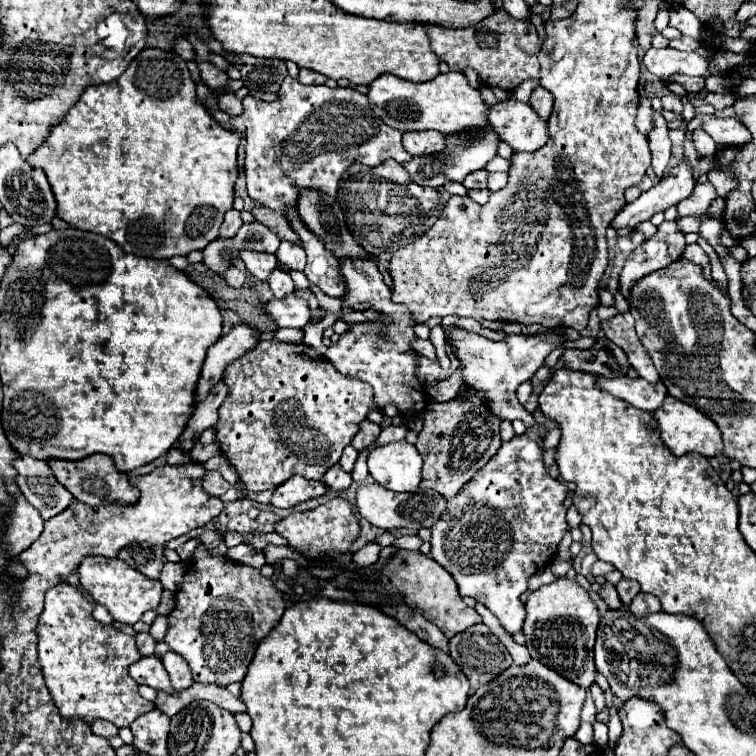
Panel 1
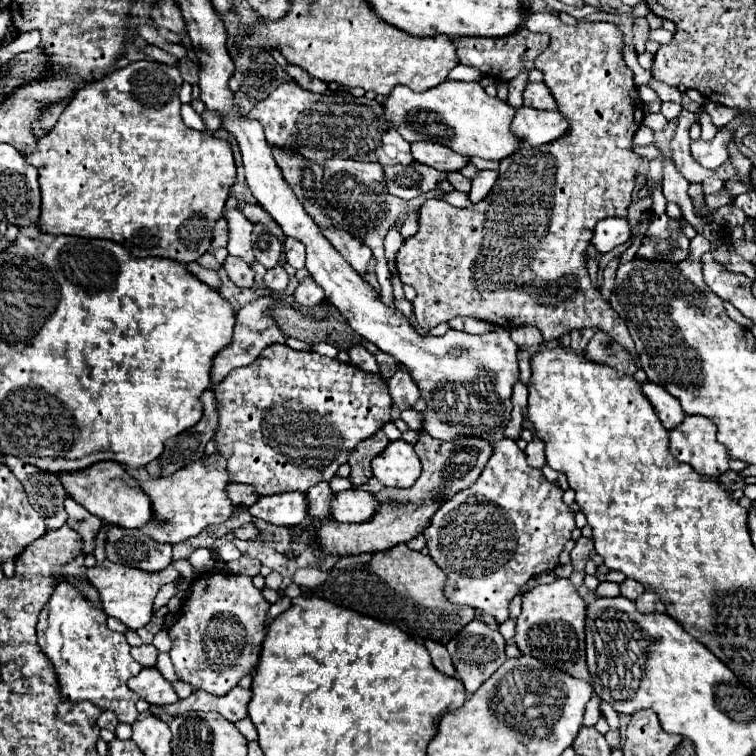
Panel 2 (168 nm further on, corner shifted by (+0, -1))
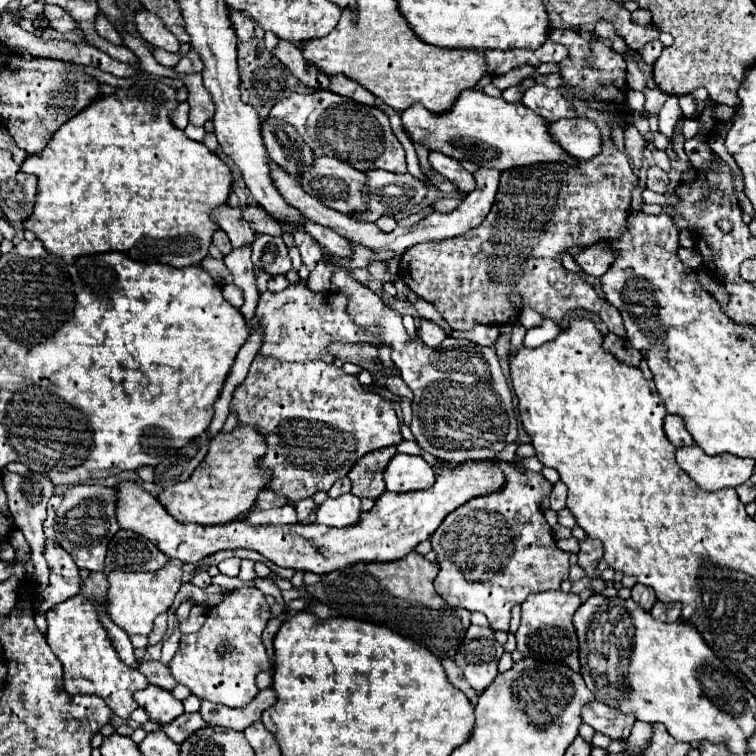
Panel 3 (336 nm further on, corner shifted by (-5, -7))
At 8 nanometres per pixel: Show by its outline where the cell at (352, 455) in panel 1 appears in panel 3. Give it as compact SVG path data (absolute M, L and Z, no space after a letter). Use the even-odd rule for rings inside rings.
M339 478L339 480L335 480L335 484L327 490L327 494L329 494L329 498L337 498L337 496L349 492L349 490L351 490L351 482L349 482L347 478Z

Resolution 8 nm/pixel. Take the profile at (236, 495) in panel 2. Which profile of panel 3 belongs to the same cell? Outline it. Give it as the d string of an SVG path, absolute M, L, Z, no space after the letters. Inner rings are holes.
M261 490L259 496L257 496L257 502L253 508L263 508L263 510L269 510L269 508L275 508L275 506L283 506L287 504L289 500L285 496L279 496L277 492L271 492L271 490Z

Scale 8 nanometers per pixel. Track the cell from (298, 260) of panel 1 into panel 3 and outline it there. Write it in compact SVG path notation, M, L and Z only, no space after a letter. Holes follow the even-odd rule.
M295 230L295 244L297 244L297 248L299 248L299 252L301 252L301 258L303 258L303 264L309 268L309 270L313 270L315 266L317 266L317 262L321 260L321 246L319 244L315 244L315 240L307 234L307 232L303 232L303 230Z

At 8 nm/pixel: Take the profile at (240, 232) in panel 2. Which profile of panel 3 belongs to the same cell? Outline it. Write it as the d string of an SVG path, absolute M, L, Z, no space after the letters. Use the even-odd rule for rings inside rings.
M227 204L215 208L215 210L213 210L213 222L217 224L219 230L223 230L223 232L229 236L233 248L251 244L251 240L255 238L255 232L253 232L251 226L243 220L239 208L231 208L231 206L227 206Z

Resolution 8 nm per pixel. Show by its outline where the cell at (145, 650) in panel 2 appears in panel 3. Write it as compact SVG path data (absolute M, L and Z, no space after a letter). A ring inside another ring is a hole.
M139 662L139 672L145 674L145 678L151 684L155 684L155 686L159 686L163 690L171 692L177 686L177 682L171 676L169 668L165 664L161 664L161 662Z

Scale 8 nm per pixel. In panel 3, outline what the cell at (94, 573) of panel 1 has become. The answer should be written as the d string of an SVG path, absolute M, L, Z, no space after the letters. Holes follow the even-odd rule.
M169 560L167 568L161 568L159 572L121 572L115 570L109 574L109 616L111 620L123 628L127 634L143 634L147 636L153 628L153 620L161 614L167 612L173 604L173 598L177 590L181 588L181 562L179 560Z

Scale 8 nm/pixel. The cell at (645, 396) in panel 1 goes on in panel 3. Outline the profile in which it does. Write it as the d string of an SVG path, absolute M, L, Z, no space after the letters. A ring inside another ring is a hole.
M671 414L665 416L665 434L667 434L669 442L671 442L675 448L691 446L691 444L693 444L693 438L691 438L691 434L683 428L683 420L681 420L679 416L671 416Z

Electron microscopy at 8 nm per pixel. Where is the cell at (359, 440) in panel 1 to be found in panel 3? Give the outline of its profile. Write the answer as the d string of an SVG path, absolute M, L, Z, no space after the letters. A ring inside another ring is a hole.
M387 446L381 450L375 450L367 456L363 456L359 462L349 472L349 480L353 484L351 492L353 496L359 498L371 498L377 500L385 492L385 482L383 482L383 470L387 468L389 460L397 454L395 446Z

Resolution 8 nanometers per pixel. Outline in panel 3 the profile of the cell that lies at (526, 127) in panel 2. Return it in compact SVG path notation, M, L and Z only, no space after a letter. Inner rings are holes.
M569 118L549 124L553 140L579 160L595 158L601 152L599 128L593 120L587 118Z

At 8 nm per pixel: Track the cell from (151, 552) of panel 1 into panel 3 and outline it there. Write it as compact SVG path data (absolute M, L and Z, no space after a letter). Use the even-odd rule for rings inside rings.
M119 530L107 548L107 558L105 558L105 572L113 570L125 570L125 572L155 572L161 570L169 558L151 544L151 540Z

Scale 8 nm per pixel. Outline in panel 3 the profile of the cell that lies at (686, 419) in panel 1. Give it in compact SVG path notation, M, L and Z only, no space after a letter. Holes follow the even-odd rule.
M693 444L677 450L677 464L697 482L697 486L705 490L721 490L745 484L753 474L755 460L735 458L731 454L707 456L697 444Z

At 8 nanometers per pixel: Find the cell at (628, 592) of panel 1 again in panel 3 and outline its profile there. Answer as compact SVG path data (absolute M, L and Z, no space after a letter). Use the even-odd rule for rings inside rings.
M635 584L633 586L633 594L631 594L631 598L643 608L643 610L651 610L653 608L653 604L655 604L655 592L651 590L651 588L647 588L645 584Z

